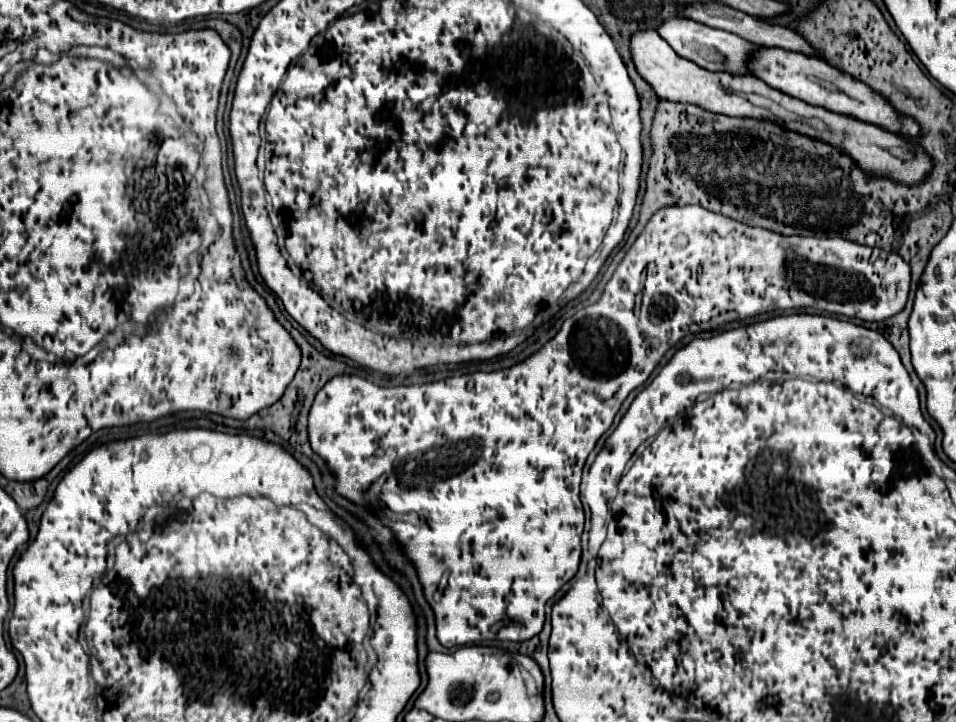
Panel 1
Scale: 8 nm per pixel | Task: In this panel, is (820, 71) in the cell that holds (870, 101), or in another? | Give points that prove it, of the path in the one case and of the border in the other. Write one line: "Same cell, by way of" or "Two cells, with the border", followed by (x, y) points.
Same cell, by way of (845, 87)

